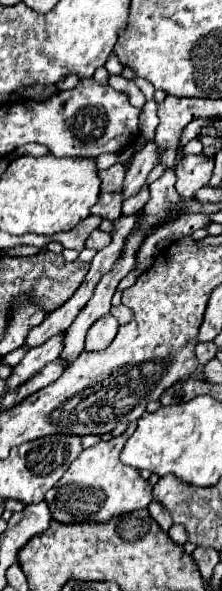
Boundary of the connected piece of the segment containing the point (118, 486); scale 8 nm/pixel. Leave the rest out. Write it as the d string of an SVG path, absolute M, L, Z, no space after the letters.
M115 436L109 442L97 442L73 460L69 470L61 476L61 480L45 494L45 502L49 504L53 520L61 524L99 524L149 506L149 502L153 500L151 484L143 480L135 468L125 466L119 460L119 452L125 446L125 442L127 440L123 436Z

